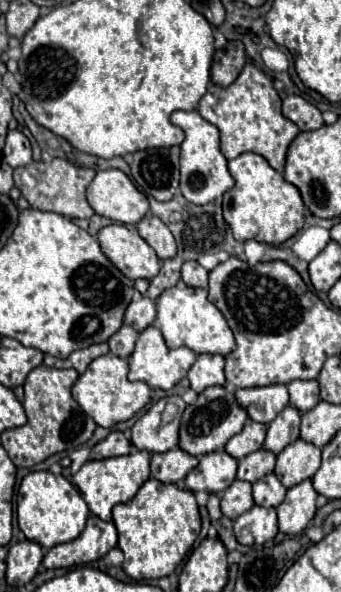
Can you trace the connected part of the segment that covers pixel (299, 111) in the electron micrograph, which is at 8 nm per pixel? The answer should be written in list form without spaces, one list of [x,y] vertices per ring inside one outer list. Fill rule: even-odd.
[[[290,95],[290,97],[286,97],[282,101],[282,113],[290,121],[294,121],[300,131],[320,129],[324,125],[322,113],[314,105],[310,105],[306,99],[298,97],[298,95]]]

